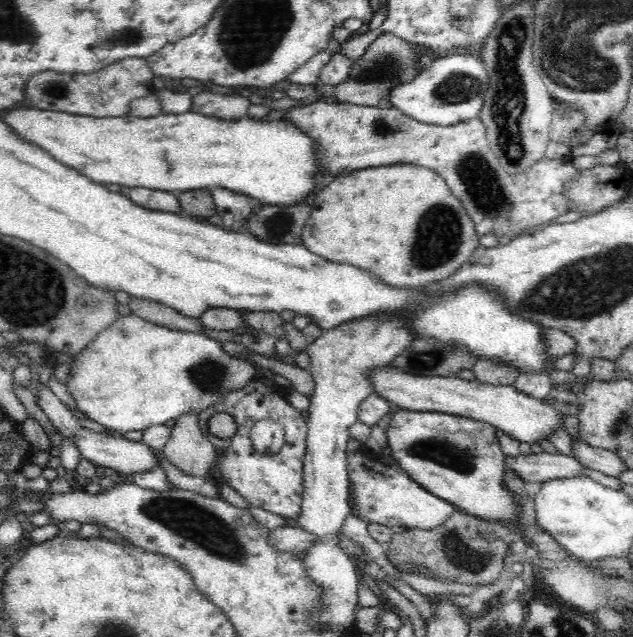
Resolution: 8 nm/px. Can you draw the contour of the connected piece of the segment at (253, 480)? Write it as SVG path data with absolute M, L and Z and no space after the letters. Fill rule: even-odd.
M254 379L247 383L243 389L227 393L221 403L217 403L217 405L213 405L213 407L207 407L207 409L199 413L198 416L201 432L203 432L205 438L213 444L215 452L217 452L214 465L220 467L222 483L228 483L228 485L238 491L251 506L261 507L283 518L297 519L300 515L303 499L303 460L306 452L308 425L301 412L293 408L286 400L283 387L275 388L273 386L266 386L263 382ZM217 413L228 413L235 418L237 431L233 437L221 439L211 433L208 424L209 419L211 419L213 415L217 415ZM262 419L272 419L273 421L281 423L284 429L285 441L282 449L273 455L262 454L257 451L250 438L251 428L257 421L261 421Z

